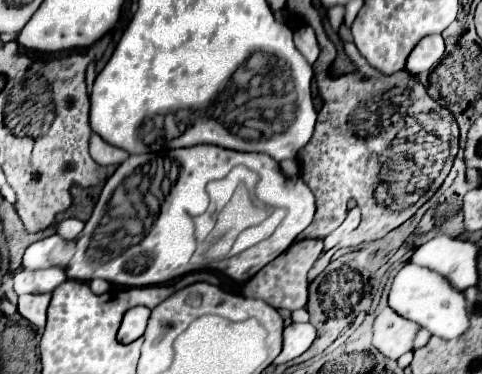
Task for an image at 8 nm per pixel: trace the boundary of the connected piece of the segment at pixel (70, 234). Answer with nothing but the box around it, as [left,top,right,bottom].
[56,218,83,238]

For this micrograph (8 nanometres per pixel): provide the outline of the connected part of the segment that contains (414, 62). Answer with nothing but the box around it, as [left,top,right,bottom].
[405,36,445,74]

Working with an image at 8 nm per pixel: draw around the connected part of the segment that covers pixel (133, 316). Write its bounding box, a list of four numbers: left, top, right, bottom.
[117,306,151,344]

